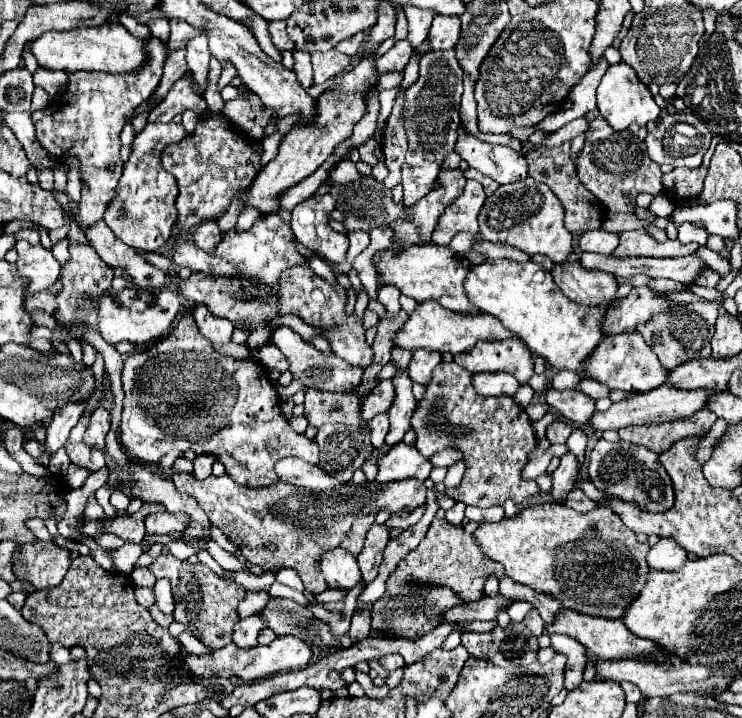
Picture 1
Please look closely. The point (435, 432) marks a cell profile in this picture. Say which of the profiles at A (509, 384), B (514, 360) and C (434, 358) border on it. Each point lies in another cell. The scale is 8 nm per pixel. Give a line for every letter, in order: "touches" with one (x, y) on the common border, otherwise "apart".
A: touches (484, 395)
B: touches (462, 367)
C: touches (431, 373)

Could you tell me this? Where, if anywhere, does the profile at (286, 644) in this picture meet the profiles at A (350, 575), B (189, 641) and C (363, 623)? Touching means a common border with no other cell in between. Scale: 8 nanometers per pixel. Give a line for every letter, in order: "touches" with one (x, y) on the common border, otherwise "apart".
A: apart
B: touches (200, 656)
C: apart

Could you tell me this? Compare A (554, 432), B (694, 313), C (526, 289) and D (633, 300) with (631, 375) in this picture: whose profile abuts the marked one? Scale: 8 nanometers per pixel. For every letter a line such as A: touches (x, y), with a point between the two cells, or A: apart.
A: apart
B: touches (651, 350)
C: touches (589, 354)
D: touches (620, 333)

